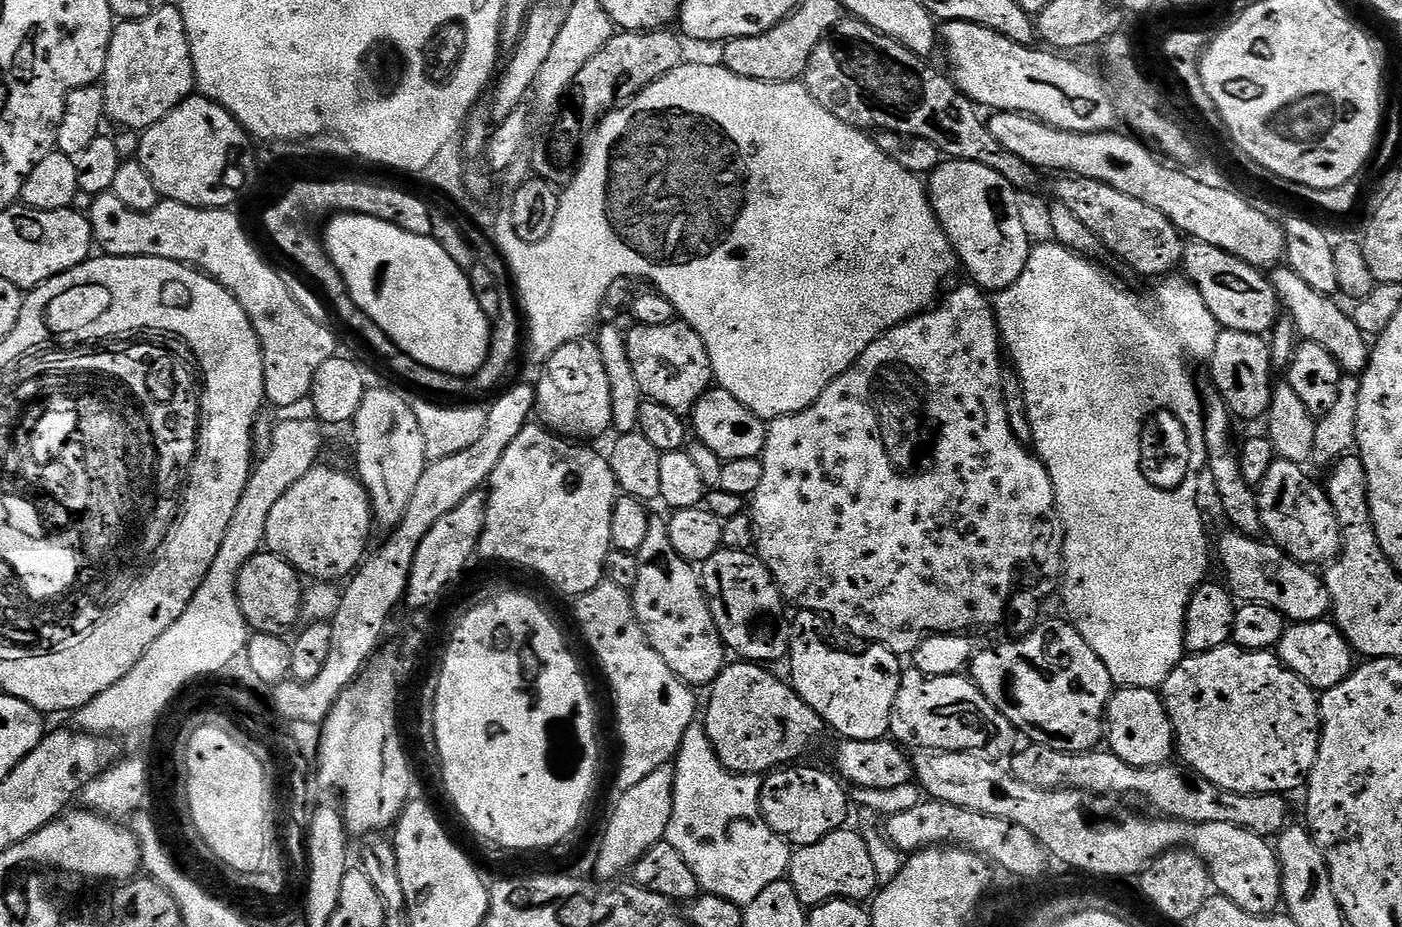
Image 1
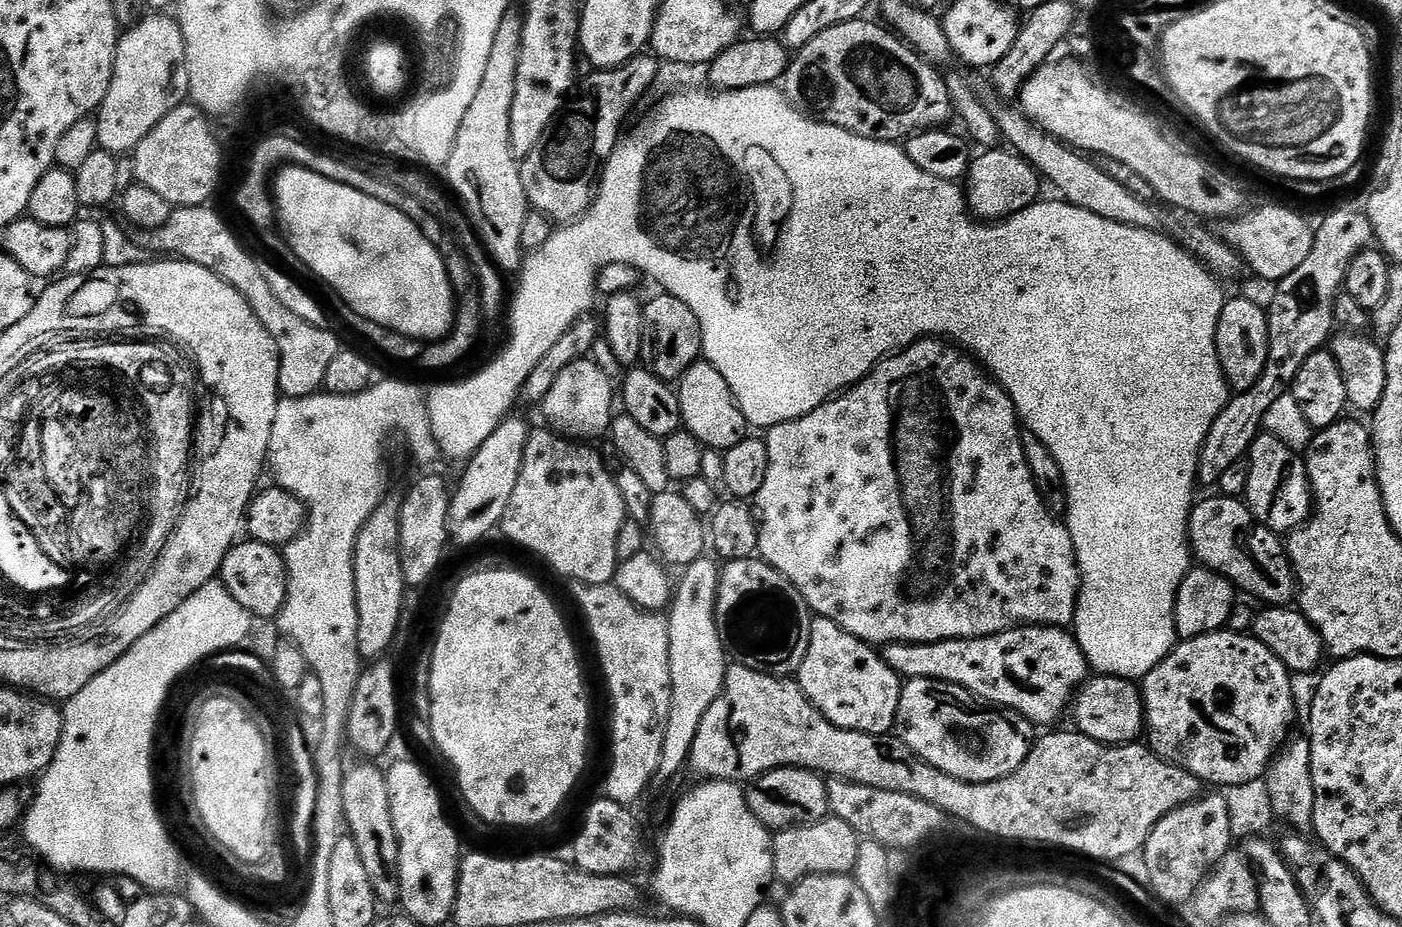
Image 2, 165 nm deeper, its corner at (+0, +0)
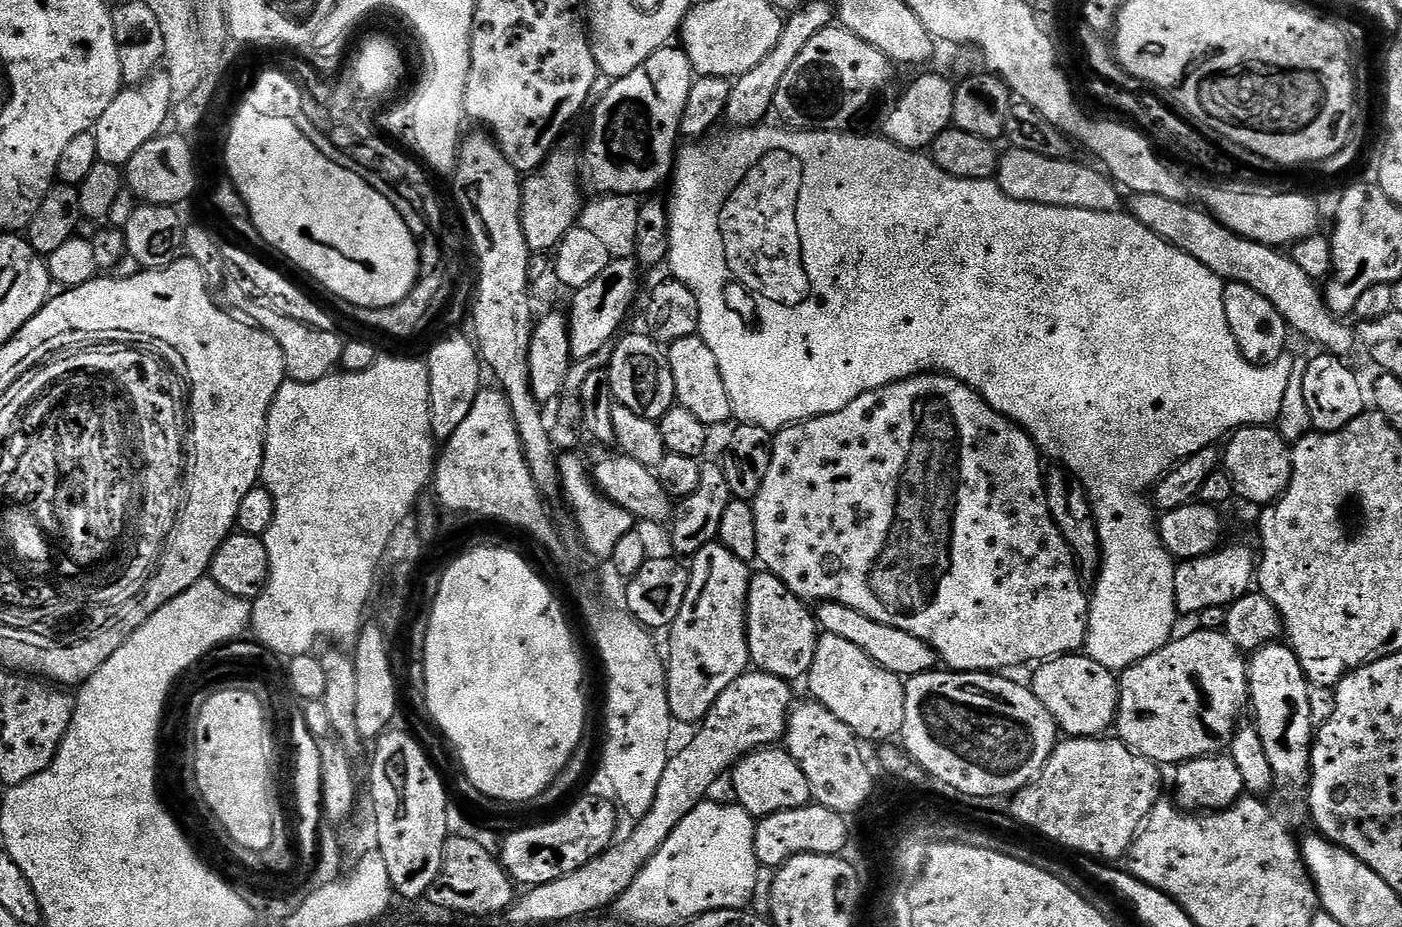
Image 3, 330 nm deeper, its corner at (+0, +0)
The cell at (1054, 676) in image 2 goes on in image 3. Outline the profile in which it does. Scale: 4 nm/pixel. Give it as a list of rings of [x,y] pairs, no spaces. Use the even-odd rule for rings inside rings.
[[[820,602],[815,605],[814,615],[821,633],[834,638],[843,638],[844,641],[858,646],[858,650],[862,650],[862,654],[866,654],[871,660],[878,662],[878,666],[882,666],[882,670],[890,670],[890,674],[907,678],[933,671],[937,667],[936,651],[926,642],[922,642],[922,638],[914,638],[914,634],[906,634],[902,630],[898,630],[894,626],[886,626],[882,622],[874,622],[874,618],[866,618],[866,614],[862,614],[850,606]]]

